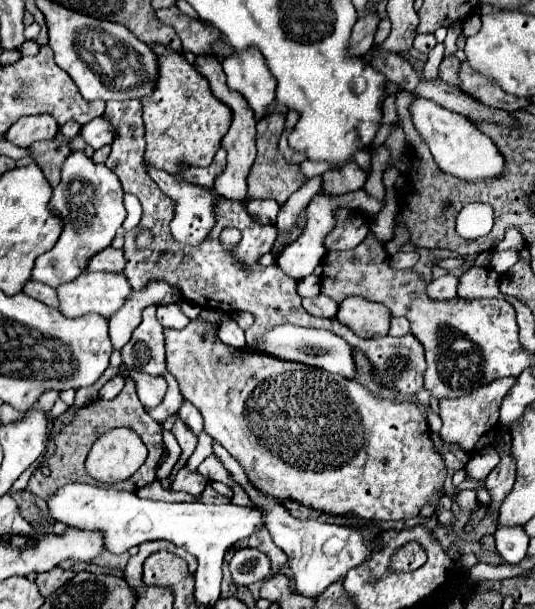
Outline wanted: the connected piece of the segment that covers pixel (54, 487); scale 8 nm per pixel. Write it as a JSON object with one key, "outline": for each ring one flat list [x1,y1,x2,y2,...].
{"outline":[[127,380,125,382,125,388,121,390,121,394,117,394,113,400,95,400,83,408,77,410,75,418,71,420,71,424,67,424,55,438,55,444,57,444,57,450,53,454,53,458,47,462,51,474,49,476,43,476,39,470,33,472,33,476,29,478,29,484,27,484,27,490,29,492,35,492,37,496,41,496,43,500,49,500,49,496,53,496,61,486,69,484,69,482,77,482,77,484,95,484,95,480,85,472,83,464,85,464,85,458,93,446,93,442,103,434,107,432,107,426,129,426,131,430,135,430,143,444,147,446,149,450,149,456,145,460,145,464,131,476,127,478,125,482,121,482,117,486,117,490,127,490,127,492,135,492,137,488,143,488,145,484,151,484,155,480,155,466,157,462,161,460,163,452,165,452,165,446,163,446,163,428,159,422,155,422,145,406,139,402,137,398,137,388,135,388,135,382,133,380]]}

